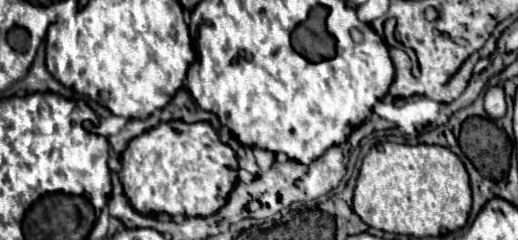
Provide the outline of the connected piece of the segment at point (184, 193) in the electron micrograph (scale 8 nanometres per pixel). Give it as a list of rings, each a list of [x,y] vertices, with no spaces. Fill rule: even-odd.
[[[160,123],[158,127],[132,139],[132,143],[128,143],[126,147],[126,155],[122,153],[120,163],[120,181],[124,187],[124,195],[128,197],[130,205],[142,215],[214,215],[226,205],[228,195],[238,179],[238,160],[235,152],[220,141],[217,131],[209,123]],[[204,143],[208,143],[208,147]]]

